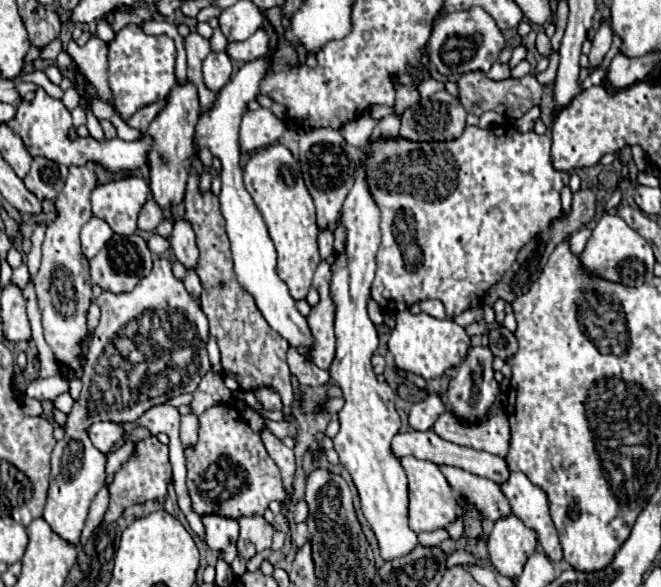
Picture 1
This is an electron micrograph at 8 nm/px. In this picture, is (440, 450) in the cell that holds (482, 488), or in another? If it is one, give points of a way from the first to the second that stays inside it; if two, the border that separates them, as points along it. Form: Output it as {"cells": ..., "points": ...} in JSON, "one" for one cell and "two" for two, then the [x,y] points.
{"cells":"two","points":[[439,465],[455,466],[456,468],[466,470],[466,472],[476,474],[476,476],[489,478],[490,480],[493,480],[494,482],[498,483]]}

